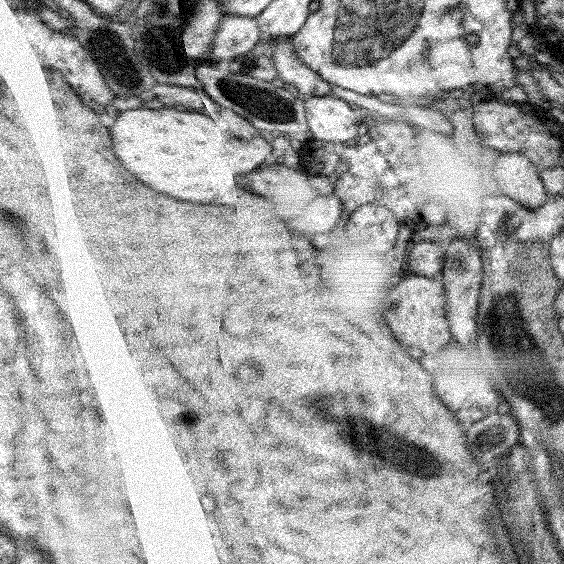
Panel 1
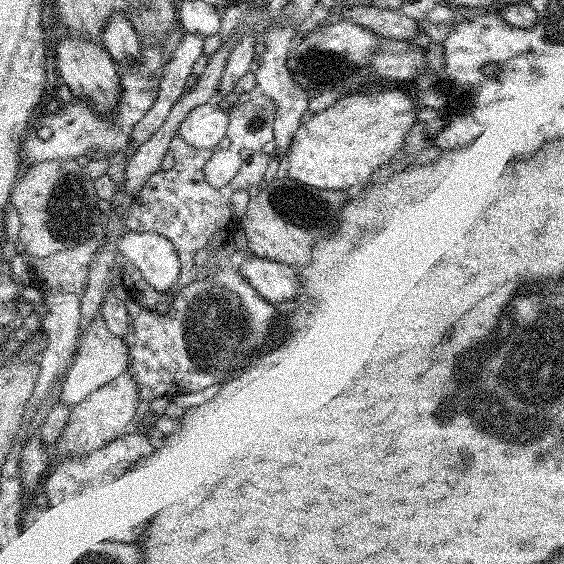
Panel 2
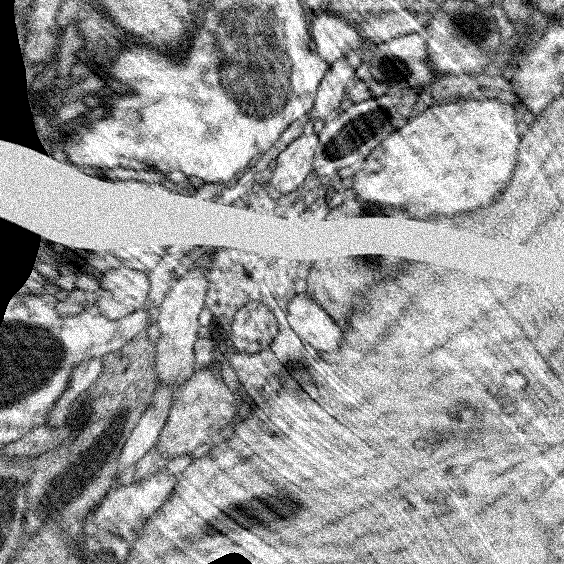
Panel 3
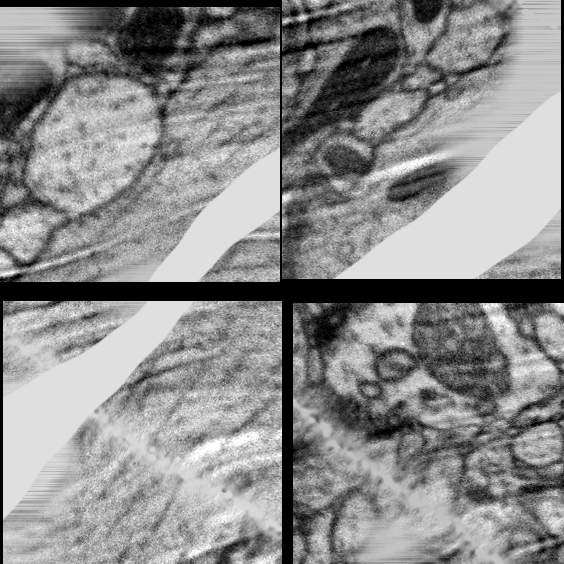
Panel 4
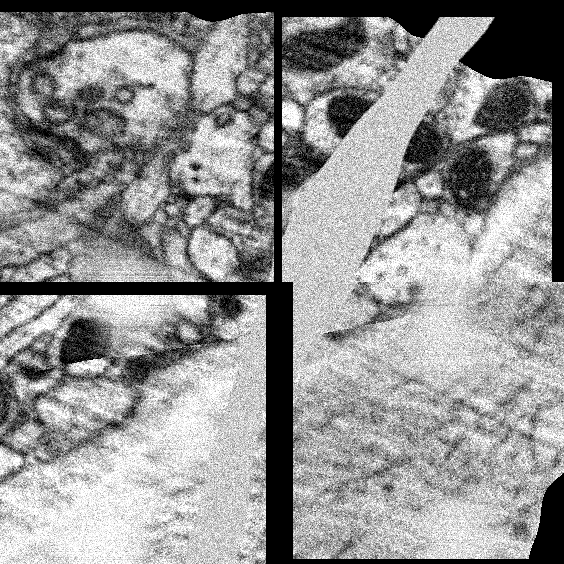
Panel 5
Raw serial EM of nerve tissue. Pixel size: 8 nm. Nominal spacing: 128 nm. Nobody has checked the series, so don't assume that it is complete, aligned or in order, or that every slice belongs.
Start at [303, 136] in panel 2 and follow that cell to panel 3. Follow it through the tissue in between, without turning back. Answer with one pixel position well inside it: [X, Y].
[443, 158]

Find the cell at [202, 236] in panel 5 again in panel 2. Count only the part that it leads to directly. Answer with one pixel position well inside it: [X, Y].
[206, 126]

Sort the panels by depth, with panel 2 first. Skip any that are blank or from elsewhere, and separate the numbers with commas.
2, 3, 1, 4, 5

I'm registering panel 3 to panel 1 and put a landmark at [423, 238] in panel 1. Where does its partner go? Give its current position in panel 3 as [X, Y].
[212, 333]

